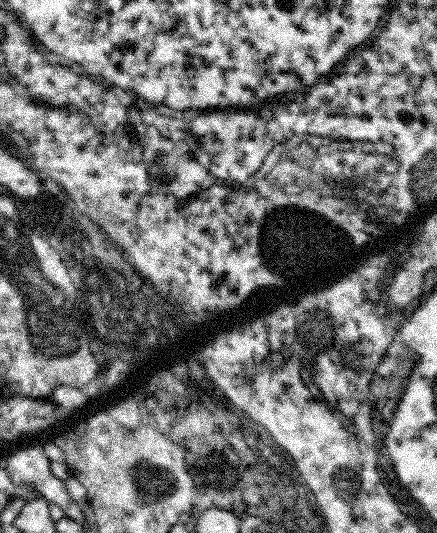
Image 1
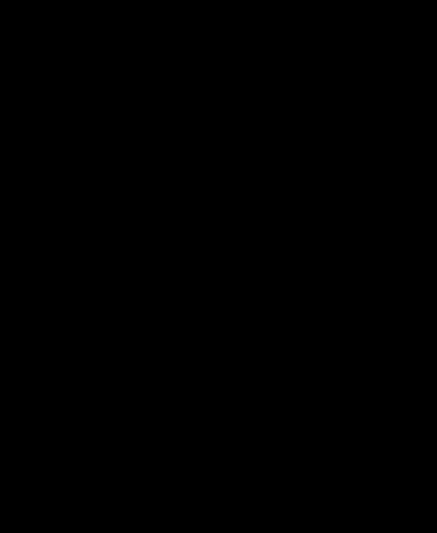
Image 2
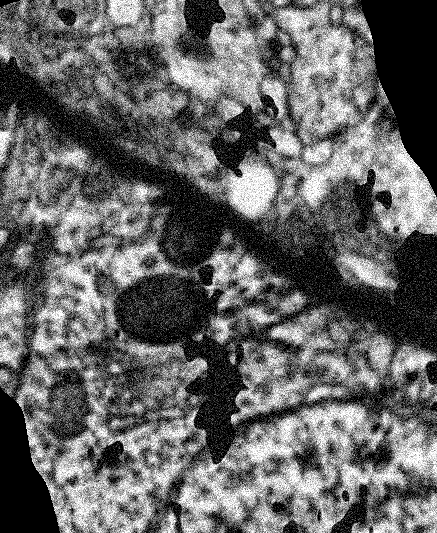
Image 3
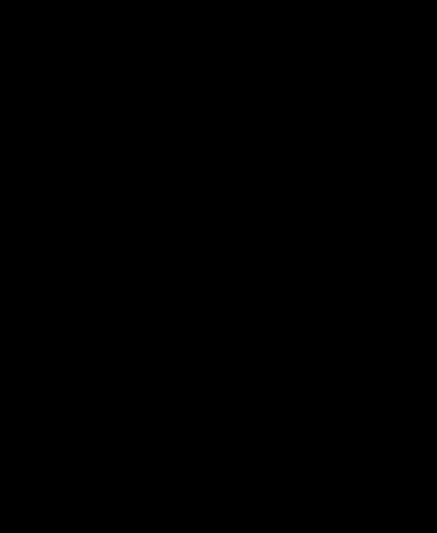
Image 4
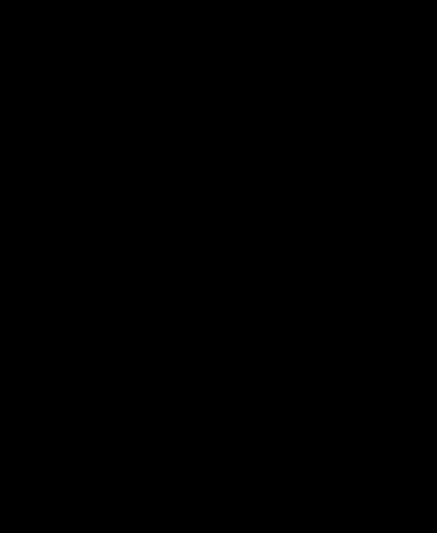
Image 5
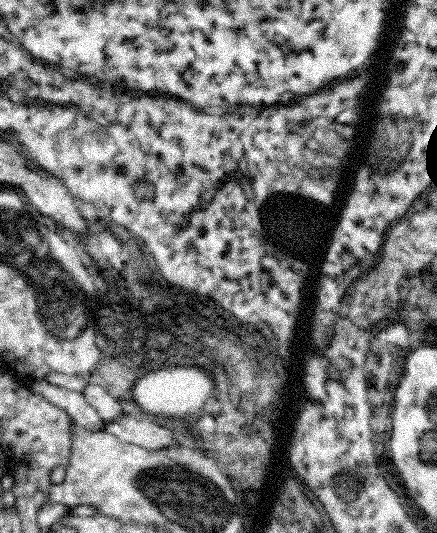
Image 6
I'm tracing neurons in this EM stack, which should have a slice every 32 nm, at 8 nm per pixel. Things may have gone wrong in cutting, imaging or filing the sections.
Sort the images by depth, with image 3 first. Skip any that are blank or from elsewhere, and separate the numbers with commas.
3, 1, 6

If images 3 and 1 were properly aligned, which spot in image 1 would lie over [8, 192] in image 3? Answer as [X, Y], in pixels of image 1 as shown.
[404, 366]

